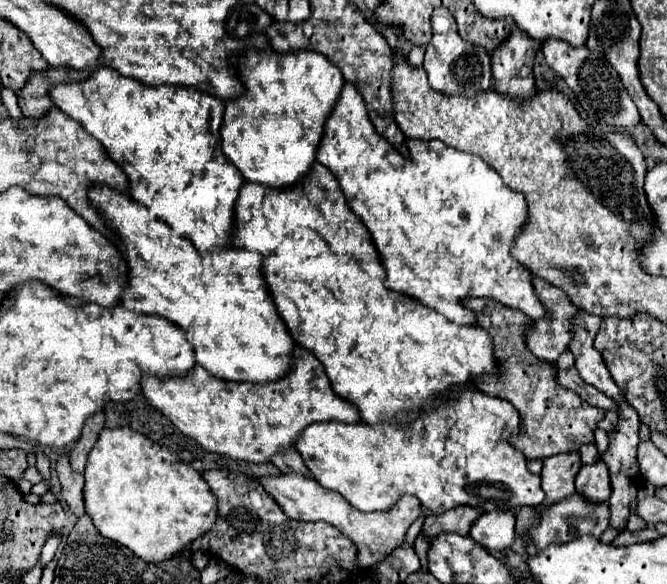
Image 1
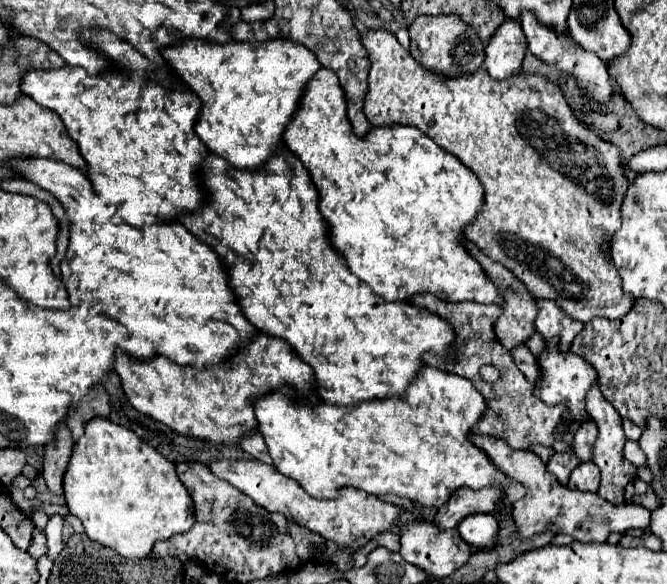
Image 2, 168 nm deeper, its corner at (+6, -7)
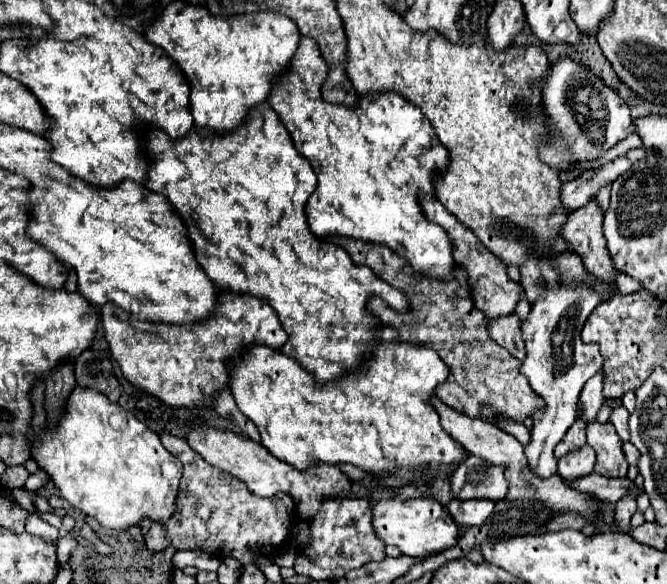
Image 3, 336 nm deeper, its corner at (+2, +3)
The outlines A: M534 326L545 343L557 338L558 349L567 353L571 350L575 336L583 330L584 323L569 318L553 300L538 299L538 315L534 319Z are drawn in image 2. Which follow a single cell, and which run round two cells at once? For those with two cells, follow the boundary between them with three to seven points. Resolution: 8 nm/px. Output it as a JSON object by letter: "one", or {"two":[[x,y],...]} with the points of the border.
{"A":"one"}

